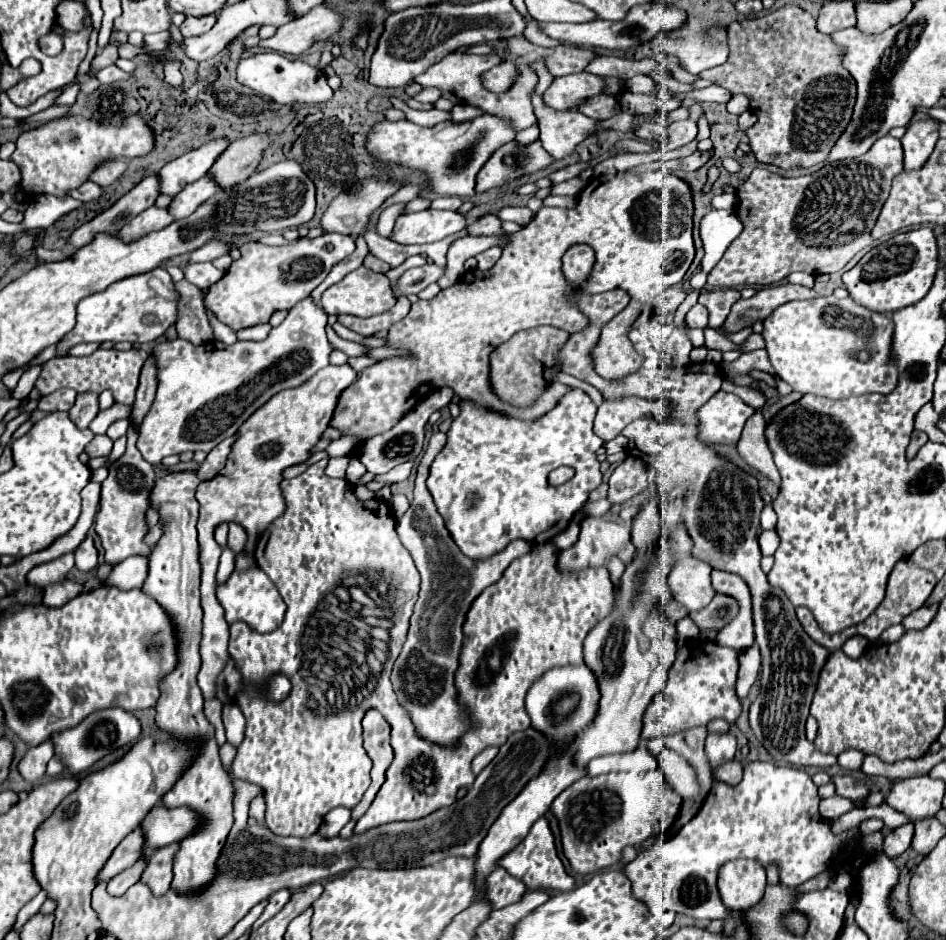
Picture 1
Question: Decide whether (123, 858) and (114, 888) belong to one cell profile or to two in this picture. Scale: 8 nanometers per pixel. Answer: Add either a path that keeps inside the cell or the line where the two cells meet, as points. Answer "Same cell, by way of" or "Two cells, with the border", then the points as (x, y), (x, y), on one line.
Two cells, with the border (108, 883), (118, 873), (125, 871), (128, 867), (132, 867), (132, 865), (135, 865), (144, 857)

